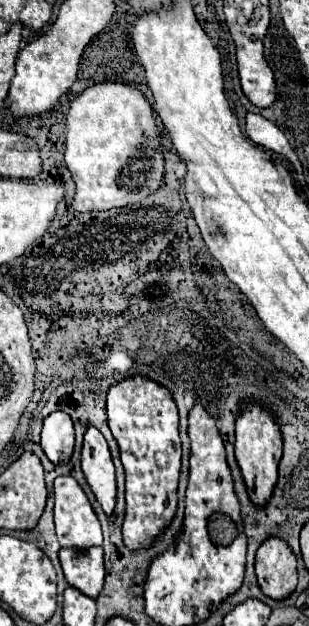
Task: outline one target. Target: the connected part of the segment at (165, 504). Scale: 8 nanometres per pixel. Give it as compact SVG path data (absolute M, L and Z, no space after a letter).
M135 376L111 386L107 394L107 416L127 476L123 544L129 550L149 548L167 530L177 512L177 478L181 468L177 406L167 388L149 378Z

